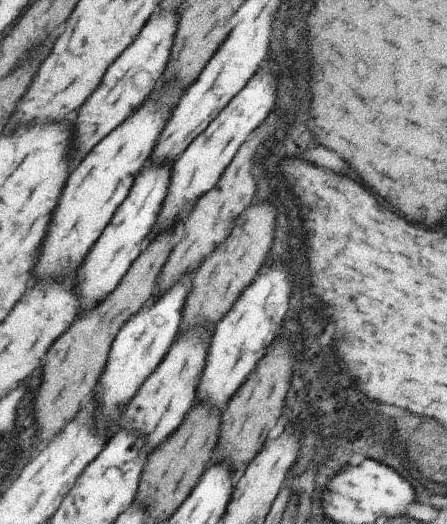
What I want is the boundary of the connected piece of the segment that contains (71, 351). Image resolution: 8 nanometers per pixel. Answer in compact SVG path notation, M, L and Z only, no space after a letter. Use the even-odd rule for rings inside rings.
M163 231L163 234L155 236L155 240L149 245L147 250L133 263L128 270L128 274L120 282L113 294L110 294L104 302L99 303L99 308L83 313L81 320L77 320L71 328L71 332L65 333L50 348L43 368L43 380L41 380L41 390L35 400L35 410L37 410L37 426L39 426L39 438L41 444L46 446L57 434L83 408L83 398L91 396L95 386L100 385L100 379L104 374L107 360L111 355L111 344L116 342L116 336L120 330L147 304L153 300L157 292L157 284L161 278L165 263L168 262L169 254L173 250L171 246L171 234ZM87 314L87 318L85 318ZM81 348L83 348L83 360L81 360Z

